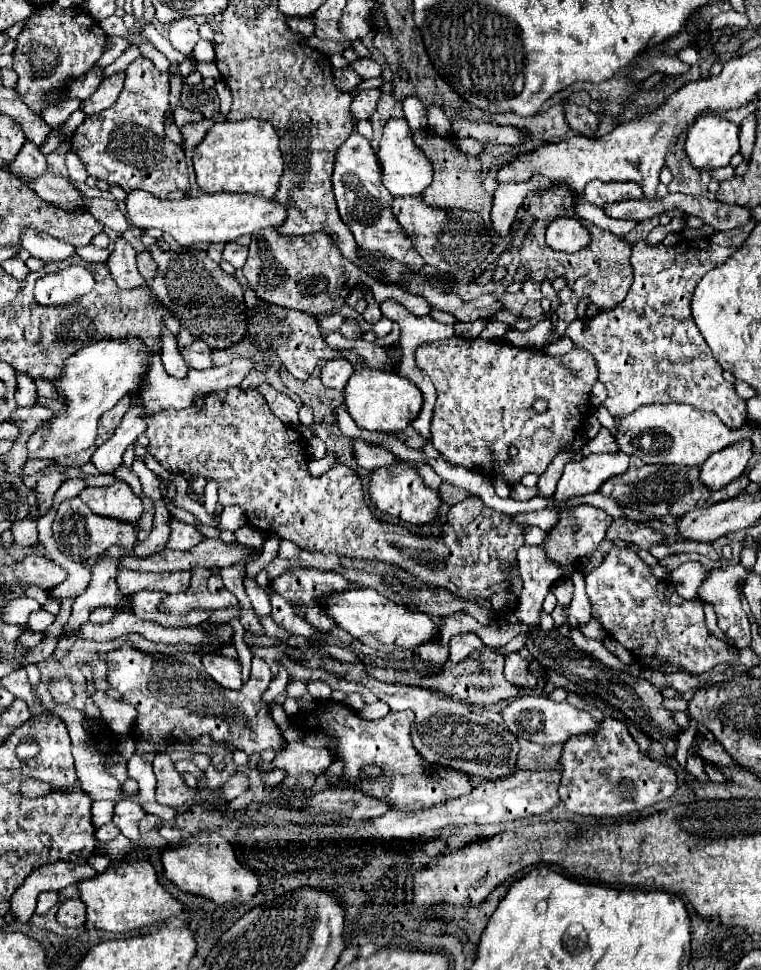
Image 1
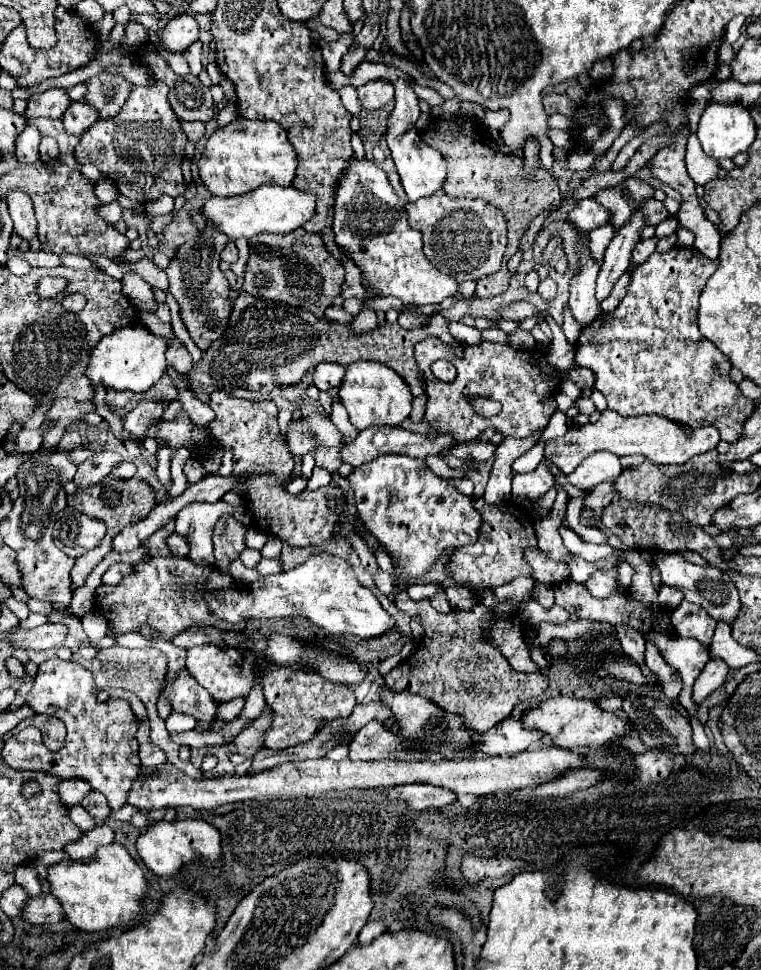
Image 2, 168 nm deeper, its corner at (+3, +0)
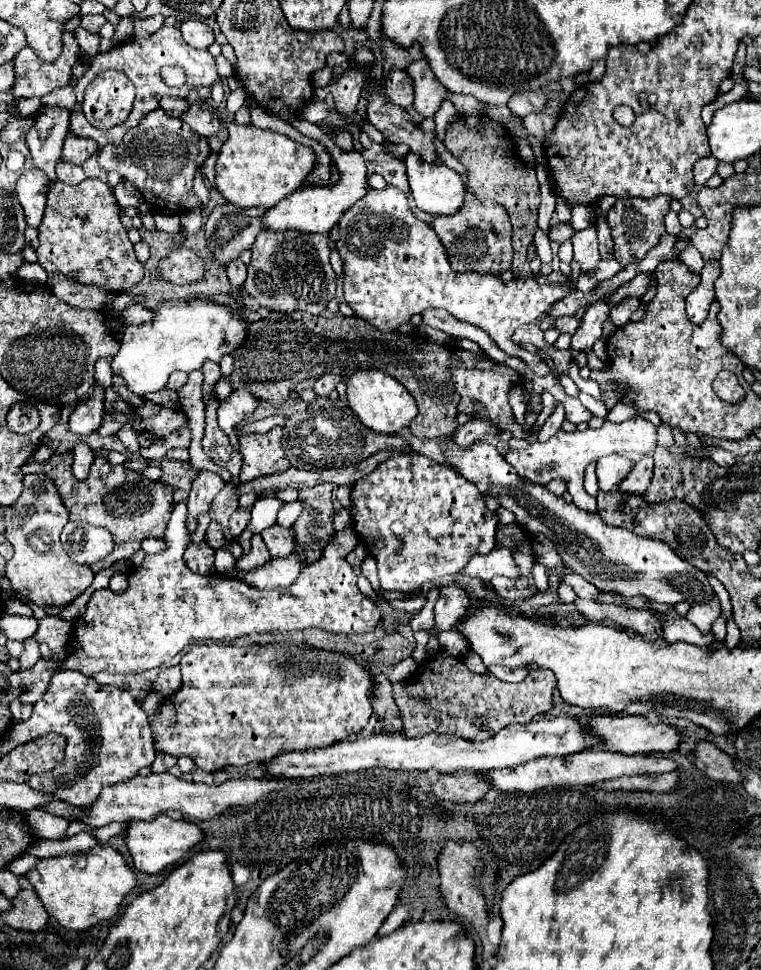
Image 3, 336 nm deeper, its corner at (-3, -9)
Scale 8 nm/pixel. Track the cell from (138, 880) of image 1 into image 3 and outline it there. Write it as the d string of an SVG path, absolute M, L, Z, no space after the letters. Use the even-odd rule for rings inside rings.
M109 845L95 847L85 855L41 859L37 867L27 873L27 879L35 887L49 915L69 931L87 931L89 927L115 917L123 899L137 885L133 869L125 863L123 855Z

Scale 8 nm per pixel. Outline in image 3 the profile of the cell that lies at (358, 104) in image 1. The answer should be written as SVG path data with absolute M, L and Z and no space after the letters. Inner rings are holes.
M391 71L385 75L385 95L401 107L411 107L413 105L413 85L411 79L405 71Z

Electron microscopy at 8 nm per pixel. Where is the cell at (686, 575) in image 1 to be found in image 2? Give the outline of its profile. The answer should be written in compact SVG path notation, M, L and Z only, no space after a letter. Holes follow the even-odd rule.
M661 586L661 592L659 592L659 602L665 610L675 610L679 606L679 602L683 600L683 594L675 588L667 588L667 586Z

